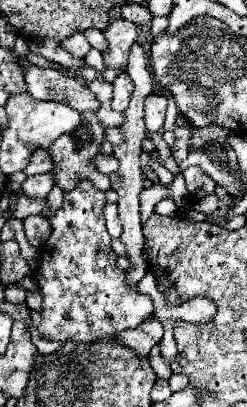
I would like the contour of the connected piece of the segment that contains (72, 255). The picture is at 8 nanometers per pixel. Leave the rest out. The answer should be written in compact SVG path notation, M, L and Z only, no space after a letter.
M78 182L74 190L64 192L62 206L50 216L52 234L42 248L40 268L36 270L36 280L40 286L42 302L42 324L38 326L40 334L52 340L72 340L72 342L96 342L116 332L136 328L146 318L152 316L152 300L146 294L140 294L134 286L126 284L126 272L116 266L116 254L110 250L110 236L104 224L104 192L94 188L92 182Z

